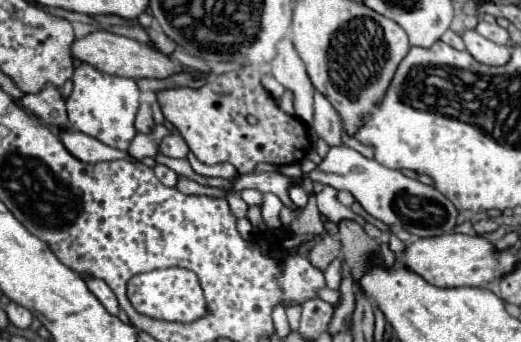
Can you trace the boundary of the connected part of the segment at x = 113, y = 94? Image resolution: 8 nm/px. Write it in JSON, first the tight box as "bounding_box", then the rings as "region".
{"bounding_box":[67,65,139,149],"region":[[[81,65],[73,75],[73,91],[67,99],[69,125],[75,131],[91,135],[115,149],[127,149],[135,137],[135,115],[139,109],[139,87],[129,77],[117,77],[107,73],[97,73],[91,65]]]}

